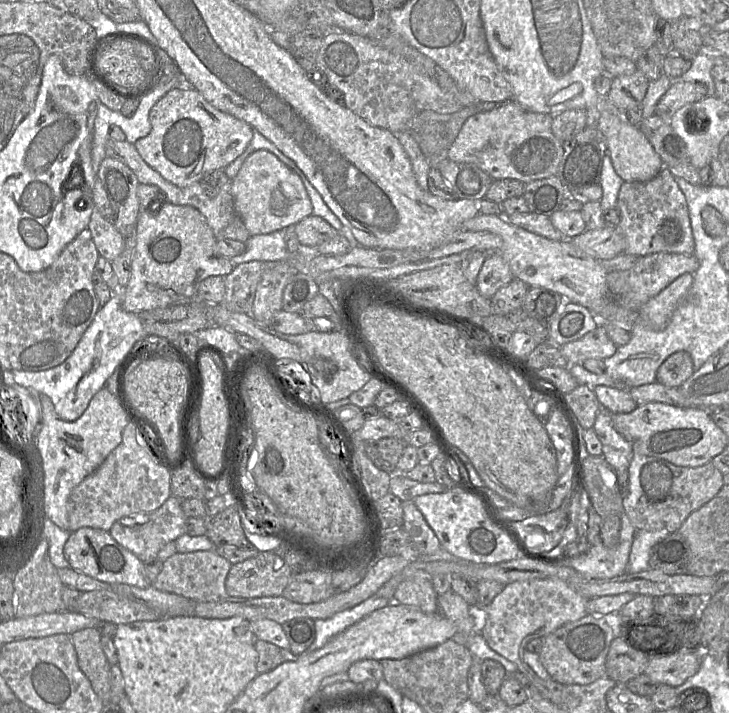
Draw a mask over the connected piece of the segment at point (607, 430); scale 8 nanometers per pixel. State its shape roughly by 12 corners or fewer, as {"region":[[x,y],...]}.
{"region":[[600,407],[593,426],[602,456],[615,471],[627,471],[634,444]]}

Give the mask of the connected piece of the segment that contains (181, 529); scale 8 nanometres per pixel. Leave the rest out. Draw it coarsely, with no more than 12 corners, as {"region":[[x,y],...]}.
{"region":[[173,495],[153,512],[115,521],[111,537],[142,562],[185,534]]}

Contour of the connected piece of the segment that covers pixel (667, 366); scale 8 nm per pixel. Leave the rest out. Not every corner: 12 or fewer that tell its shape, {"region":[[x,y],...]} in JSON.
{"region":[[677,351],[660,365],[656,381],[679,388],[694,371],[690,354]]}

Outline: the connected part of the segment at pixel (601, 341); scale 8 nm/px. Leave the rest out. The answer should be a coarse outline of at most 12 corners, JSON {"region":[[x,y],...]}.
{"region":[[603,325],[560,346],[570,365],[609,358],[617,346]]}

